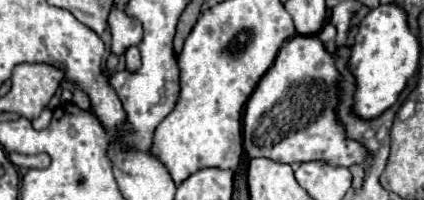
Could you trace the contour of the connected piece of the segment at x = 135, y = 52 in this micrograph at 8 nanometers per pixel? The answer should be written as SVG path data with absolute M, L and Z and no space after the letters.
M133 47L125 53L125 69L127 71L137 71L141 67L141 57L139 57L139 49Z

